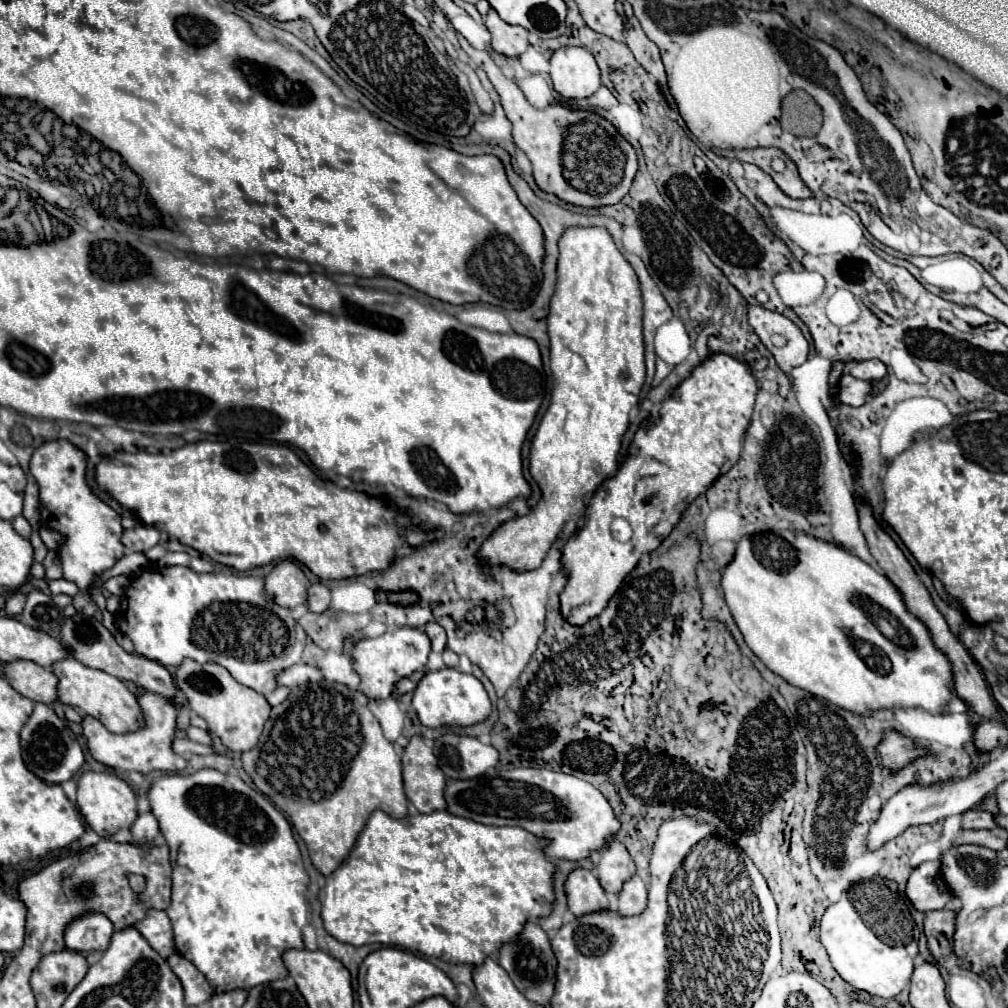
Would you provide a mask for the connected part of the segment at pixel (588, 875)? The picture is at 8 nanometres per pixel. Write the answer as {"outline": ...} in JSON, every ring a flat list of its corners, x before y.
{"outline":[[575,868,569,872,565,880,565,894,567,894,569,910,575,916,609,908,605,890,599,886,599,880,593,874,593,870,587,868]]}

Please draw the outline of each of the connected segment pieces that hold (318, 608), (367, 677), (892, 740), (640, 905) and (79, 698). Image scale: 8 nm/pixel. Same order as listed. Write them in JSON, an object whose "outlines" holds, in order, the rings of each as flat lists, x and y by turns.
{"outlines":[[[311,584,309,586,309,610,311,612,323,612,331,604,331,590,323,584]],[[401,626,393,632,385,632,379,638,365,638,357,642,357,646,351,652,351,658,353,658,353,668,361,676,361,692,365,692,371,698,389,698,395,682,399,682,401,678,409,676,415,670,425,668,429,650,431,642,427,634,411,626]],[[887,730,877,748,877,754,883,758,883,766,891,770,899,770,901,766,909,764,917,756,923,756,925,752,919,750,909,738,903,738,899,732]],[[631,876,621,892,619,892,619,914,623,916,633,916,633,914,641,914,647,906,647,888,645,882,641,880,641,876]],[[65,658,61,662,55,662,53,674,59,680,59,684,57,684,59,700,73,708,79,706,79,710,83,714,89,714,89,716,101,720,107,726,107,730,111,730,115,734,125,734,125,732,133,732,141,726,141,710,139,710,137,698,119,678,115,678,103,670,83,666,75,658]]]}

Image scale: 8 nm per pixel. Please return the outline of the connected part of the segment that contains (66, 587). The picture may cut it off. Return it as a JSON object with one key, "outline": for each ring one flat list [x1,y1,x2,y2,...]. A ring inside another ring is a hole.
{"outline":[[49,580,49,588,51,588,51,594,75,596,79,592,79,588,73,582,69,582,69,580]]}

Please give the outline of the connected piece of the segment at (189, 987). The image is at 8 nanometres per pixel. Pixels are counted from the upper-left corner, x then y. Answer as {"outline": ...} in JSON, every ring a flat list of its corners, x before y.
{"outline":[[173,954,167,958,171,970,175,972,175,976,181,980,183,984,183,992,185,992,185,1004,187,1006,199,1006,207,1000,211,1000,213,990,209,986,209,982,203,978,203,974,199,974,199,970,195,970,195,966,191,962,187,962,183,956]]}

